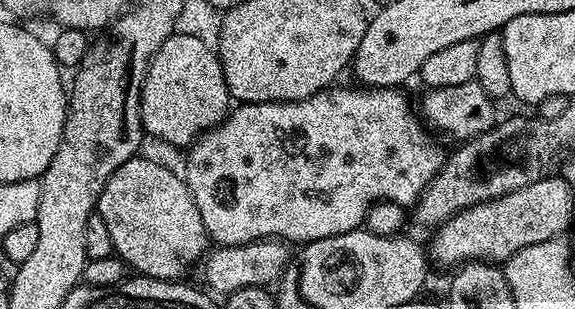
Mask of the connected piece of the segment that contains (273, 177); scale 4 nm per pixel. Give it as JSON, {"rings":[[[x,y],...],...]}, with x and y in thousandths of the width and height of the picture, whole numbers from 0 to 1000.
{"rings":[[[623,275],[617,278],[617,294],[607,294],[602,282],[588,278],[576,278],[565,294],[522,327],[423,333],[409,343],[384,398],[376,401],[367,424],[357,424],[341,460],[330,466],[322,492],[322,502],[325,498],[323,553],[320,550],[323,605],[334,625],[334,650],[341,650],[341,676],[348,676],[348,715],[355,715],[360,764],[374,790],[409,799],[426,786],[443,786],[454,773],[482,773],[504,793],[513,793],[511,786],[530,793],[563,767],[624,744],[637,718],[637,689],[643,667],[659,657],[664,644],[673,644],[708,676],[718,673],[727,641],[737,625],[737,612],[744,612],[758,560],[765,560],[769,531],[776,524],[777,492],[769,489],[767,469],[760,463],[763,453],[750,434],[739,395],[723,369],[722,350],[720,359],[713,350],[704,291],[689,282]]]}

